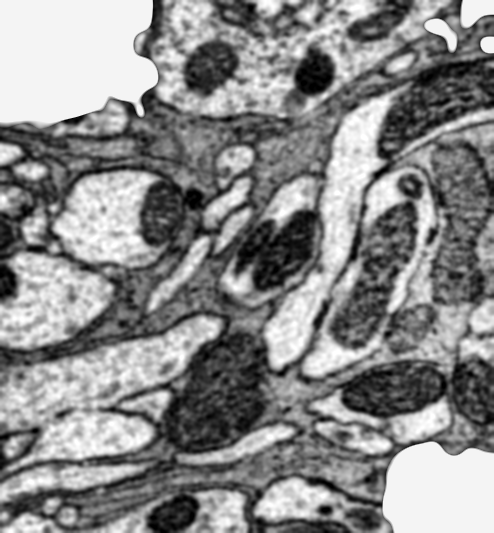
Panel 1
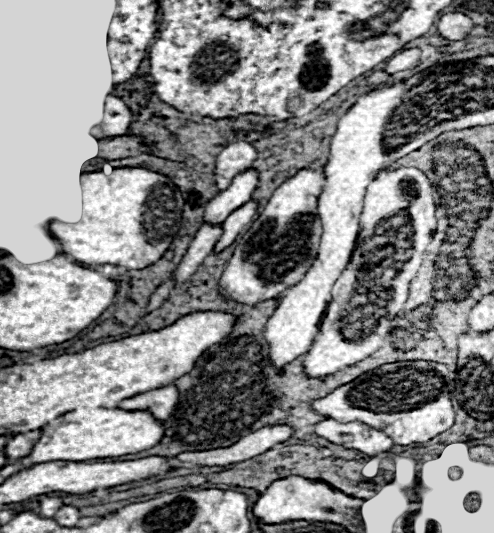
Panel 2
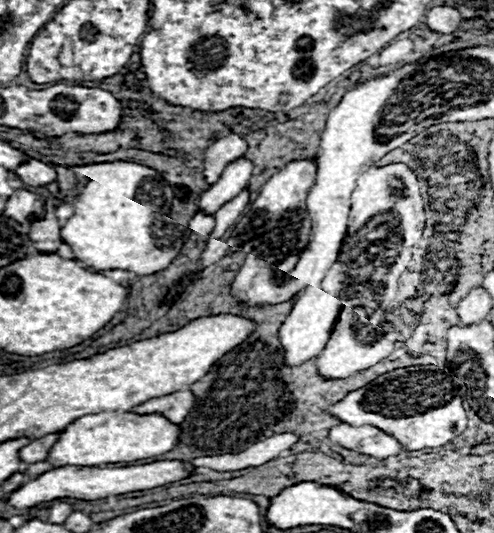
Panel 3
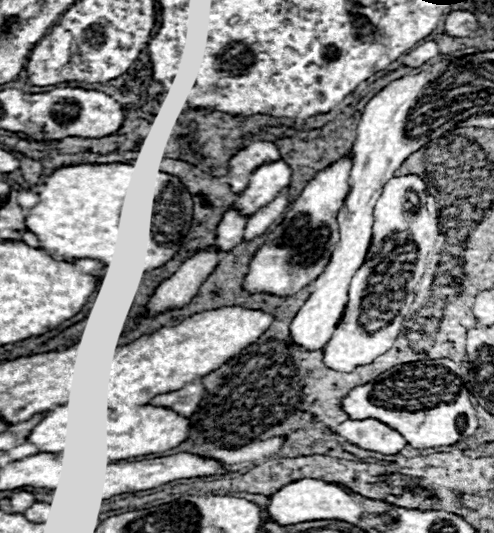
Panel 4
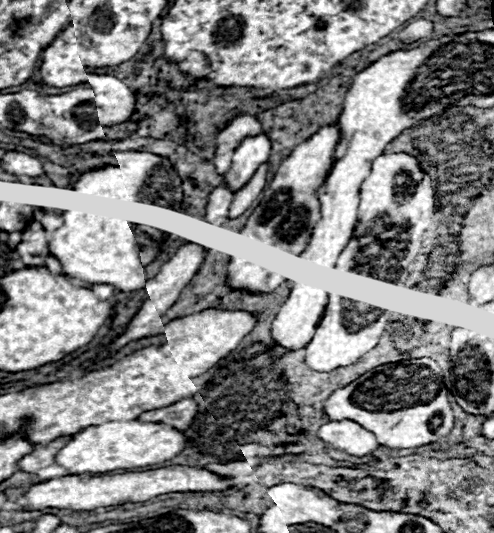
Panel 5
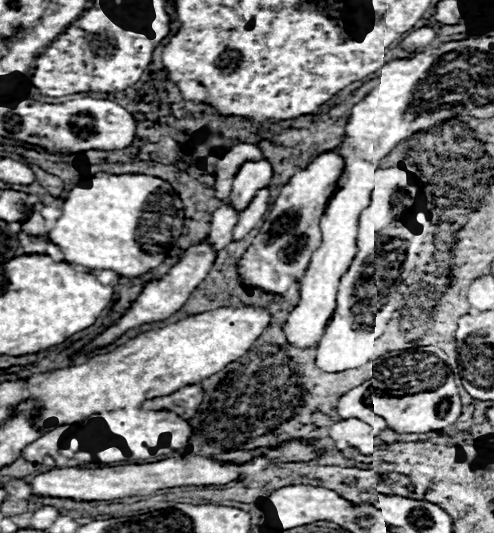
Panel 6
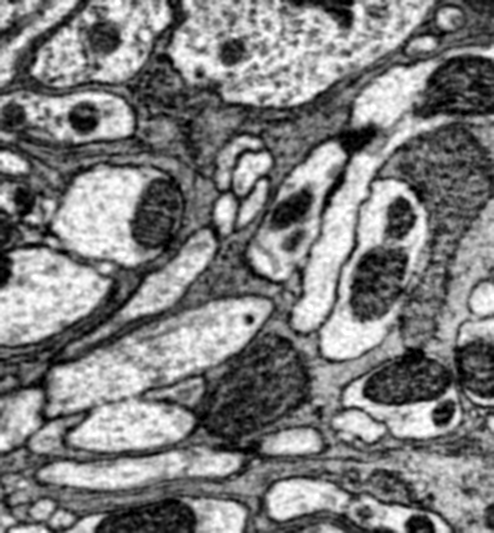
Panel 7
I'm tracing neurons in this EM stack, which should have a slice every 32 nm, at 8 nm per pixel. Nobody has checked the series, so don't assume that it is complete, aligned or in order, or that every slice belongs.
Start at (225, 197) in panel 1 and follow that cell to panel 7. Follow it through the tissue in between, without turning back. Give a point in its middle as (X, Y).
(252, 165)

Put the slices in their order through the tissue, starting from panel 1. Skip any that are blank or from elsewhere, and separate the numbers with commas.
1, 2, 3, 4, 5, 6, 7

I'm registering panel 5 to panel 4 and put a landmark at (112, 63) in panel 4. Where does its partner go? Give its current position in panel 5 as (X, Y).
(120, 47)

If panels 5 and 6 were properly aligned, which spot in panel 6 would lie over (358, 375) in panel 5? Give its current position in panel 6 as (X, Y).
(366, 378)

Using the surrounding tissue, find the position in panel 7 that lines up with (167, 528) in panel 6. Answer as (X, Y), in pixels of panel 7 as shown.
(167, 520)

